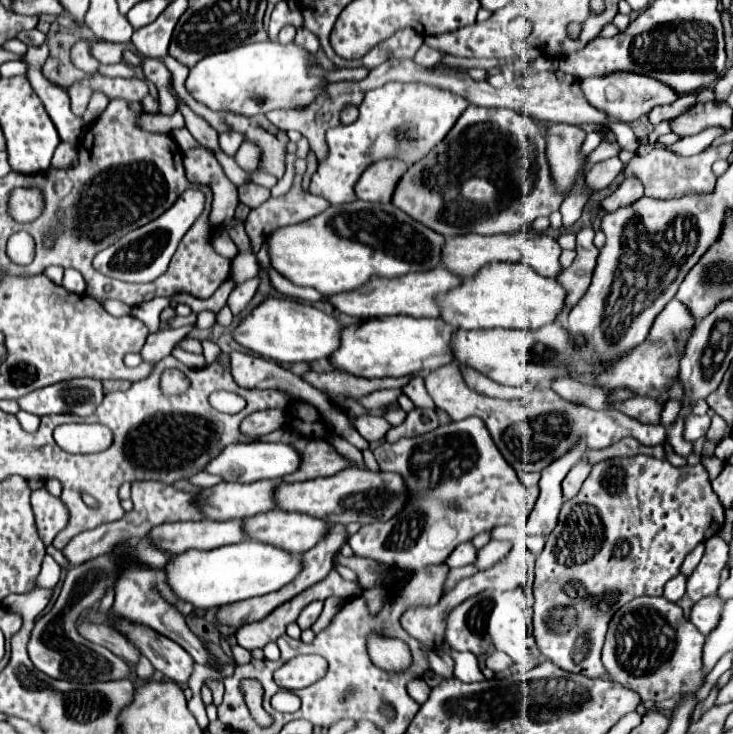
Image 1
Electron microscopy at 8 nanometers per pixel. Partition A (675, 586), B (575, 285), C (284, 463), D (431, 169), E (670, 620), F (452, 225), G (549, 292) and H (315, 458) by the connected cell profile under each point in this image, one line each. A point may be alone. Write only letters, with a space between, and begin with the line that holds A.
A
B
C
D F
E
G
H

